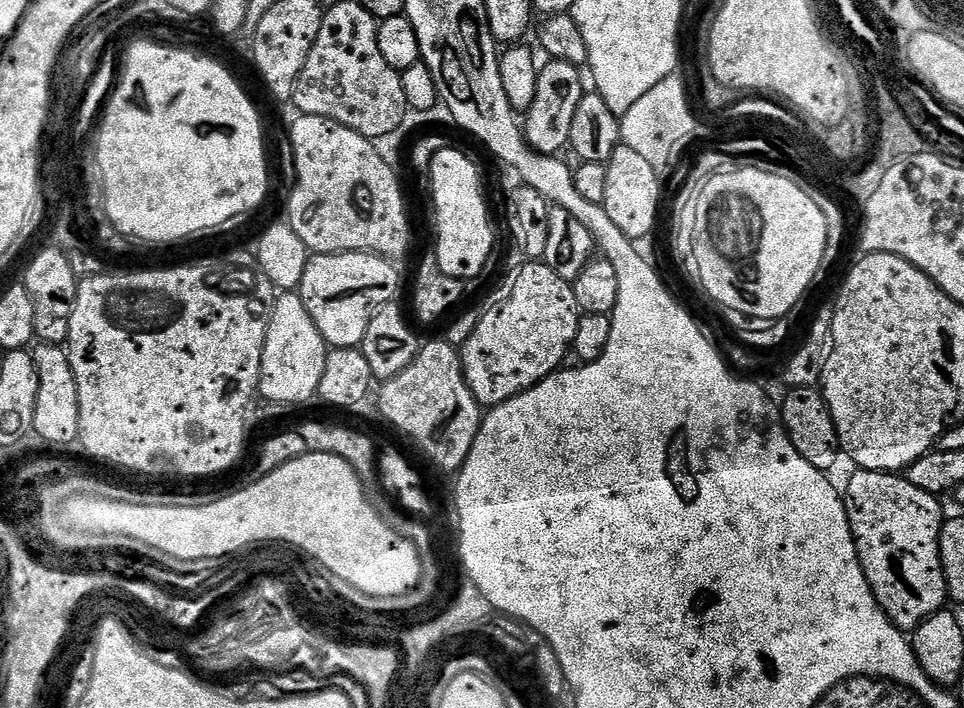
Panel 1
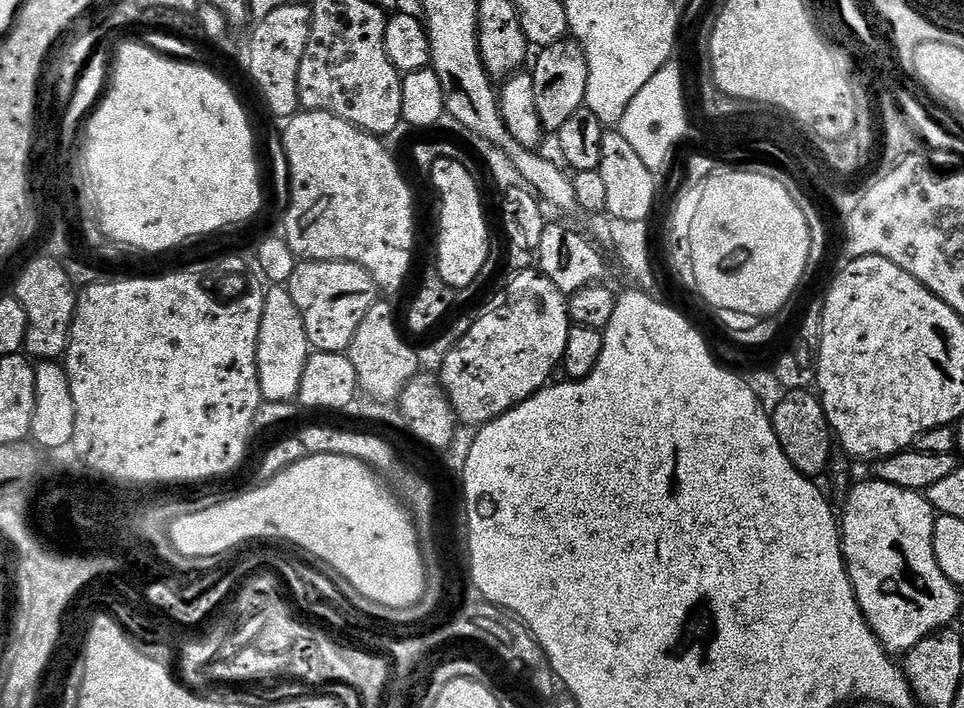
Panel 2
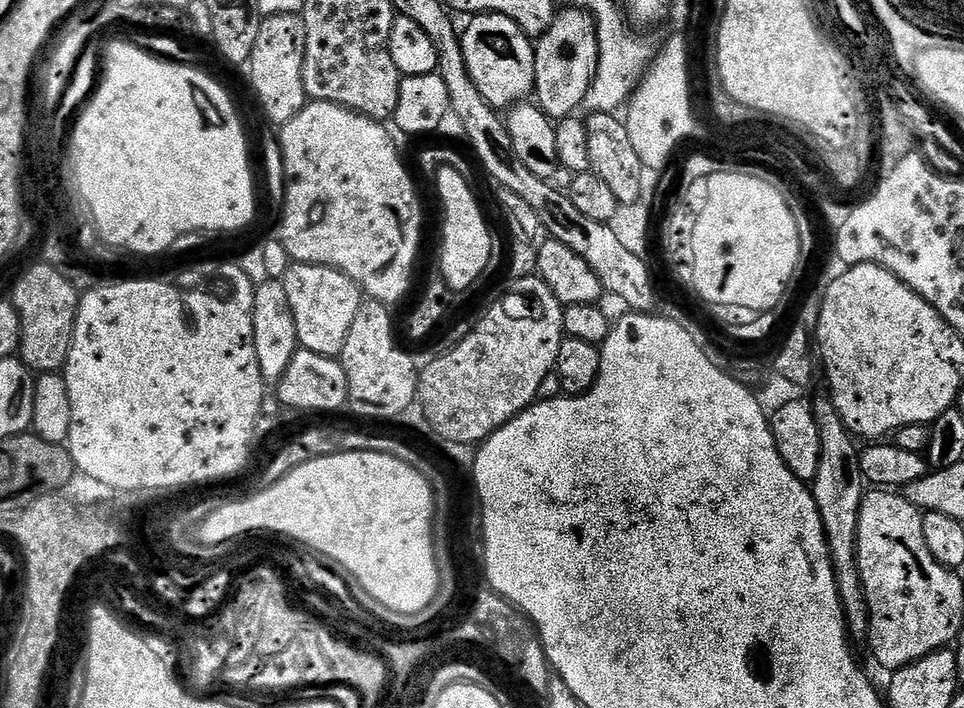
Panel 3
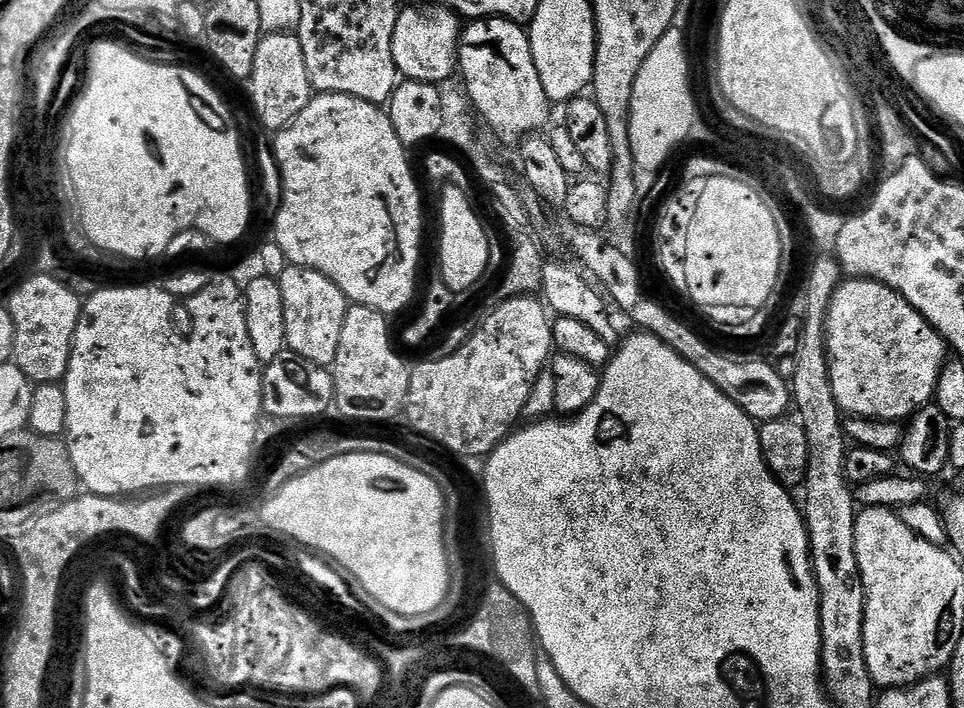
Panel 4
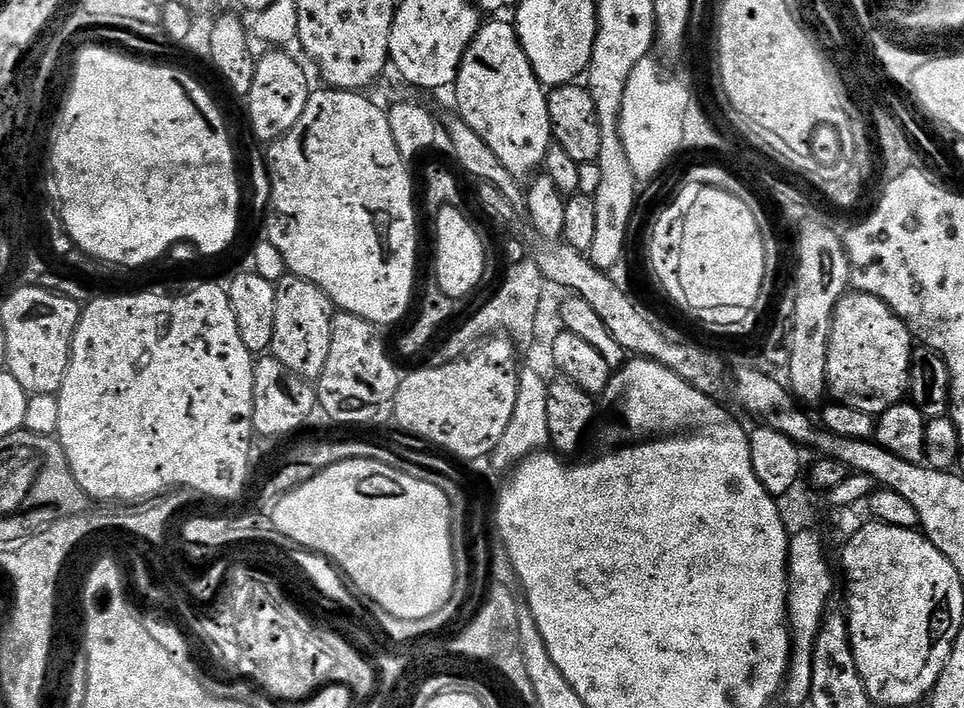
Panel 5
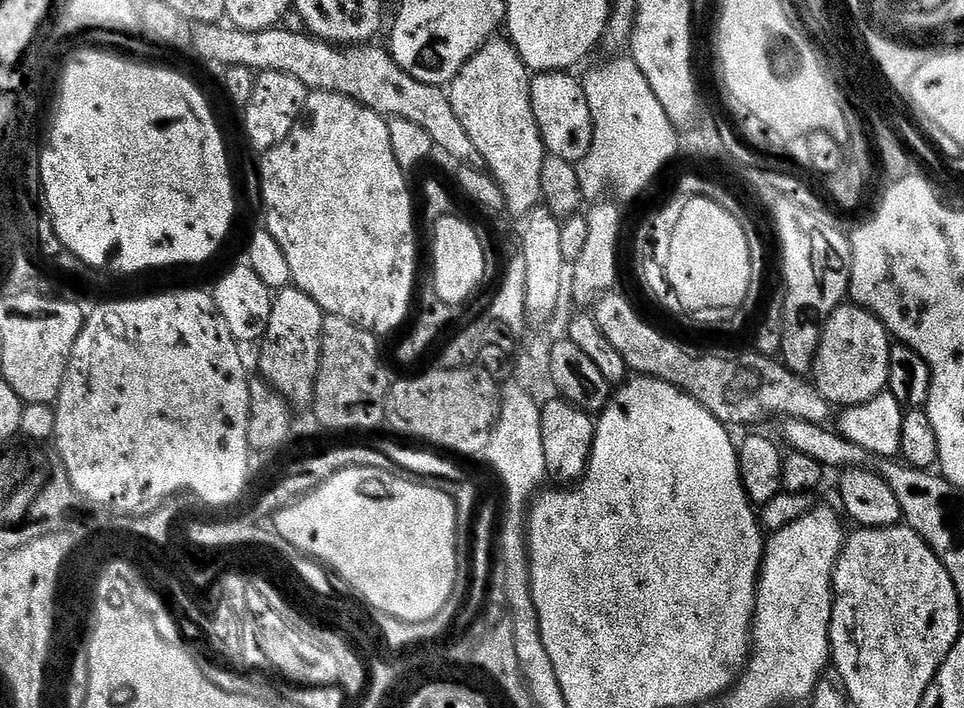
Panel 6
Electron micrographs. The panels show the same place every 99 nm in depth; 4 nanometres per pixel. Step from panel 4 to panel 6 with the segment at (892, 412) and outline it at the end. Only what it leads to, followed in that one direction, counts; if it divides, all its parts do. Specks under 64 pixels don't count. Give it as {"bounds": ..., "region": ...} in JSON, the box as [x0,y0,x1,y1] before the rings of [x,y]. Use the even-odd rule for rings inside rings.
{"bounds":[810,302,894,410],"region":[[[844,302],[834,309],[823,325],[824,333],[818,346],[816,365],[810,373],[822,398],[843,410],[870,402],[876,395],[885,392],[889,387],[894,361],[893,341],[887,326],[873,312],[867,312],[859,304],[851,302]]]}

